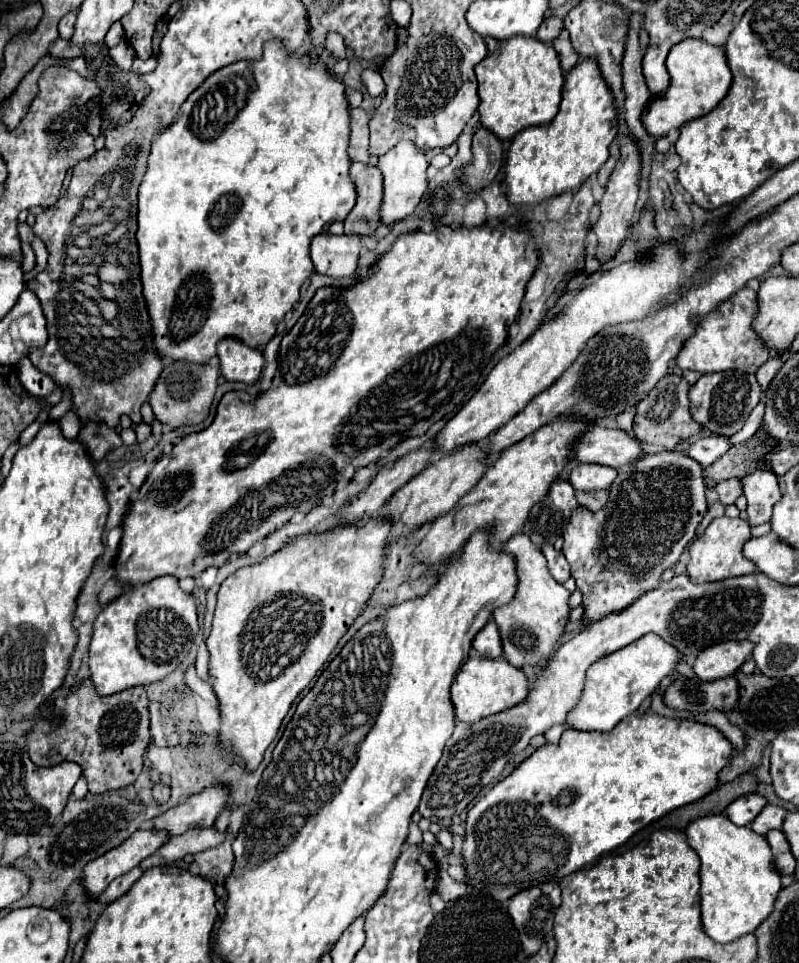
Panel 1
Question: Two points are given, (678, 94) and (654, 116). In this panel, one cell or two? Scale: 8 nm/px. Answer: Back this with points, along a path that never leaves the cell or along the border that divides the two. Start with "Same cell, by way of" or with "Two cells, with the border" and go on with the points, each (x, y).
Same cell, by way of (682, 101)

